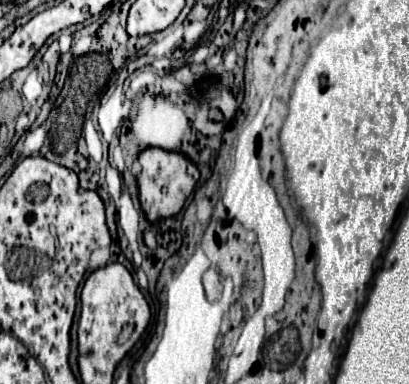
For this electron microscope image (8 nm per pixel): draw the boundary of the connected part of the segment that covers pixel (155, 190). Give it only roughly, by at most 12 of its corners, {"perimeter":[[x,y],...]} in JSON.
{"perimeter":[[140,153],[150,221],[180,213],[200,171],[182,153]]}

